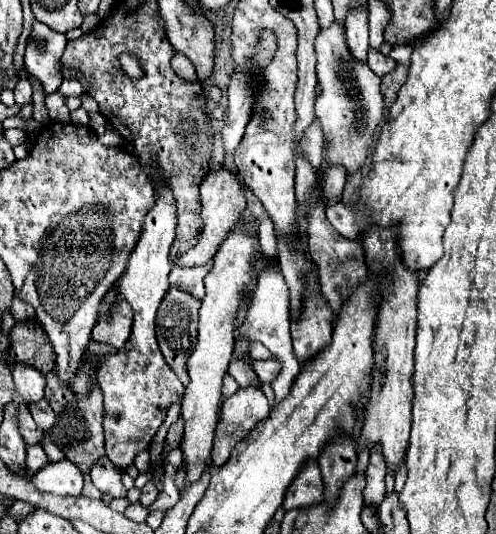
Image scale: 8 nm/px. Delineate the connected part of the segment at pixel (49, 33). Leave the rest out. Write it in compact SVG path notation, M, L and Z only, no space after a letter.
M34 21L32 33L26 43L26 53L24 53L24 65L26 71L42 81L46 95L58 91L62 83L60 75L60 57L66 49L66 35L58 33L44 23Z

